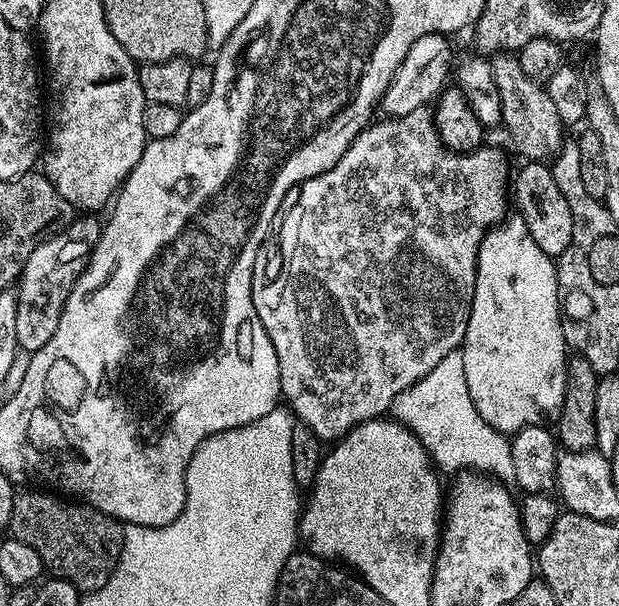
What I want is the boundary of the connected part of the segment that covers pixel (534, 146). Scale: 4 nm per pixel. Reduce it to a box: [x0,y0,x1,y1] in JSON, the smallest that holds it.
[491,52,566,162]

